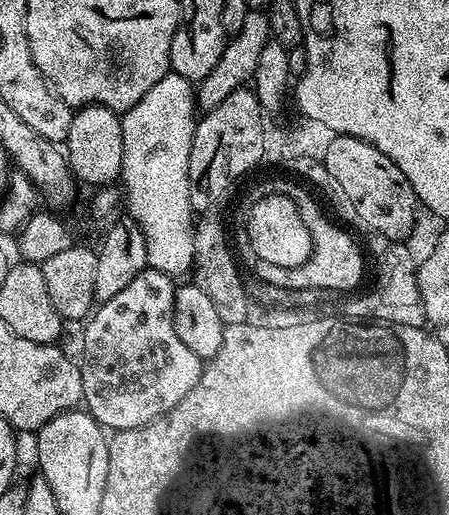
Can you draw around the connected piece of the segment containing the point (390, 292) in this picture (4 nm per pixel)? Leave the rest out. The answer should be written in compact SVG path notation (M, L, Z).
M373 233L368 246L372 249L372 258L376 261L376 287L369 294L364 294L356 302L357 315L368 320L379 320L381 323L393 322L406 328L421 328L428 322L426 308L418 286L418 258L404 240L387 238Z

